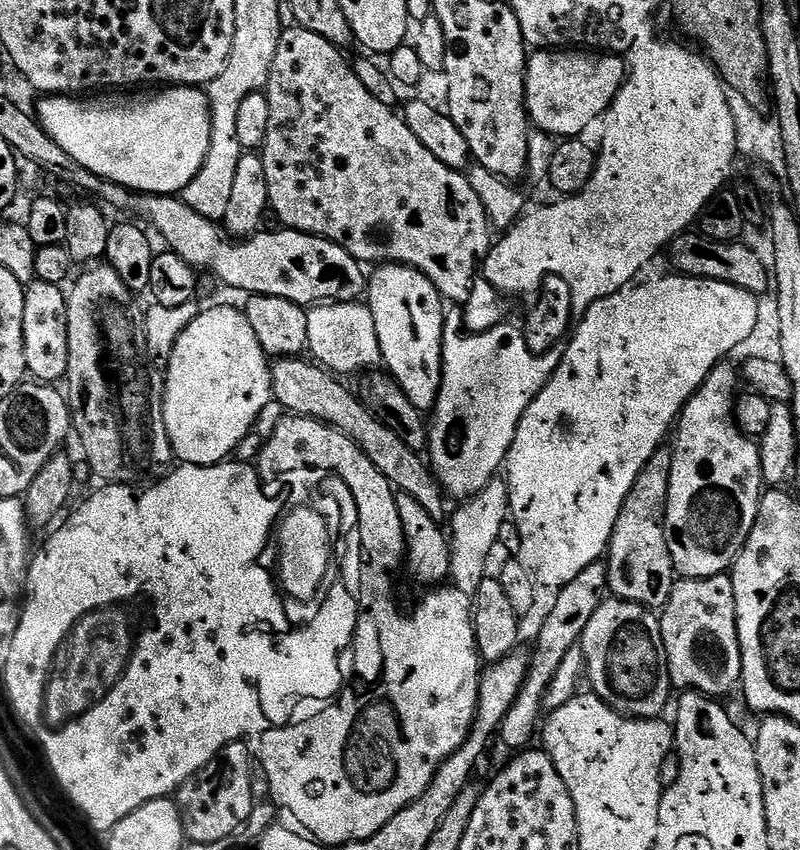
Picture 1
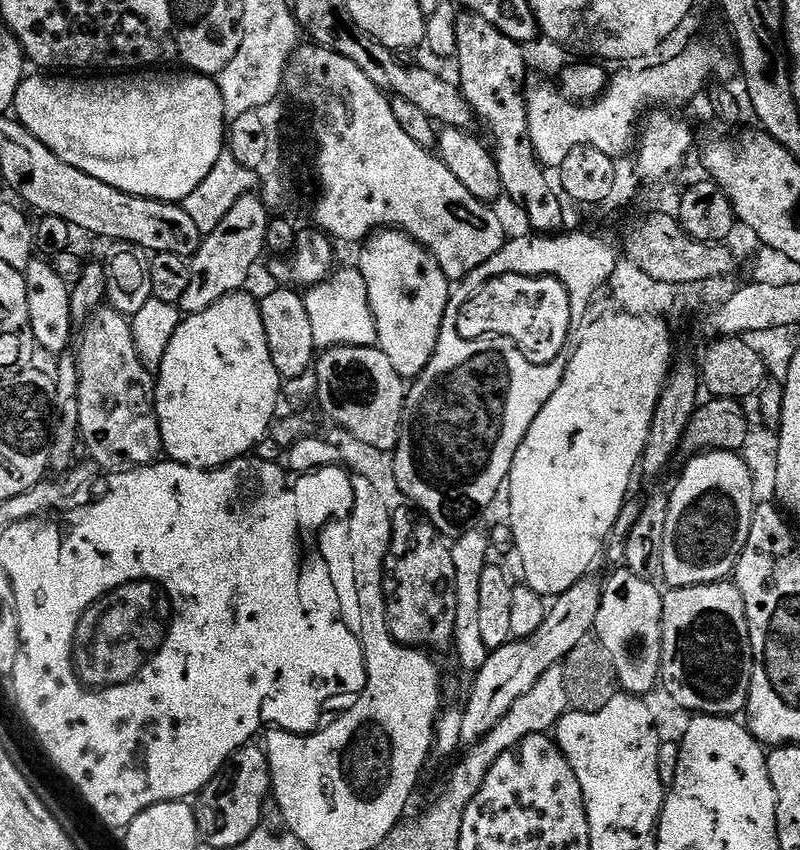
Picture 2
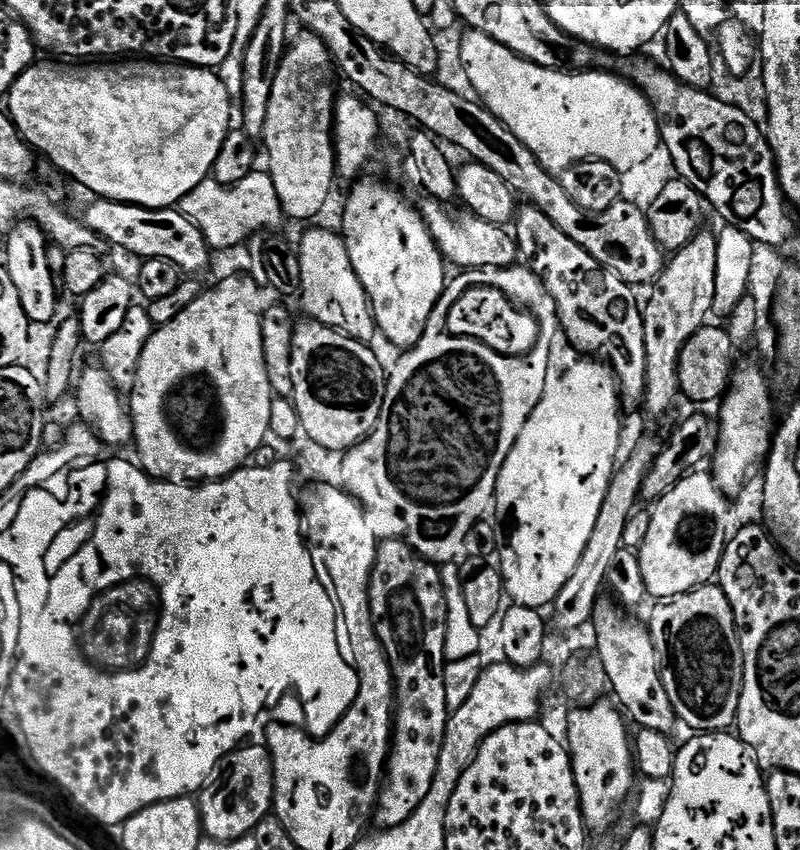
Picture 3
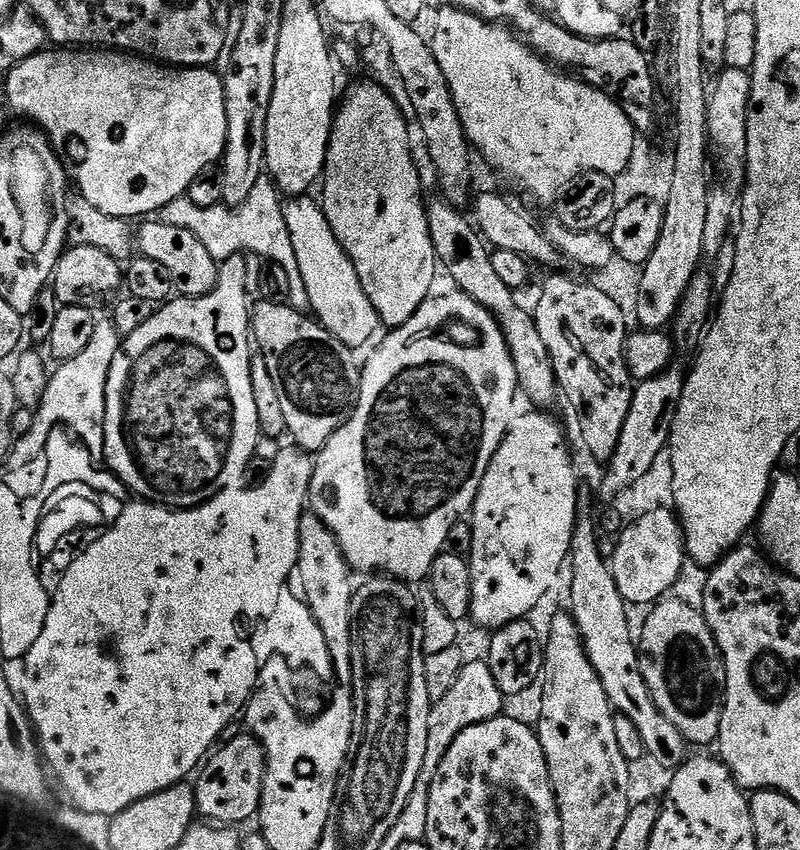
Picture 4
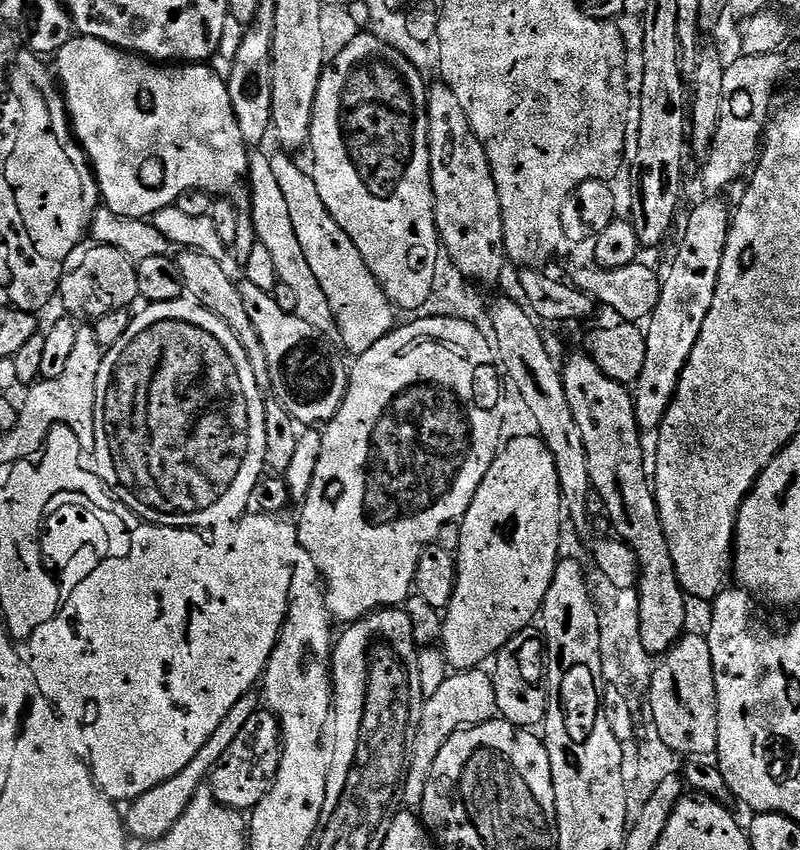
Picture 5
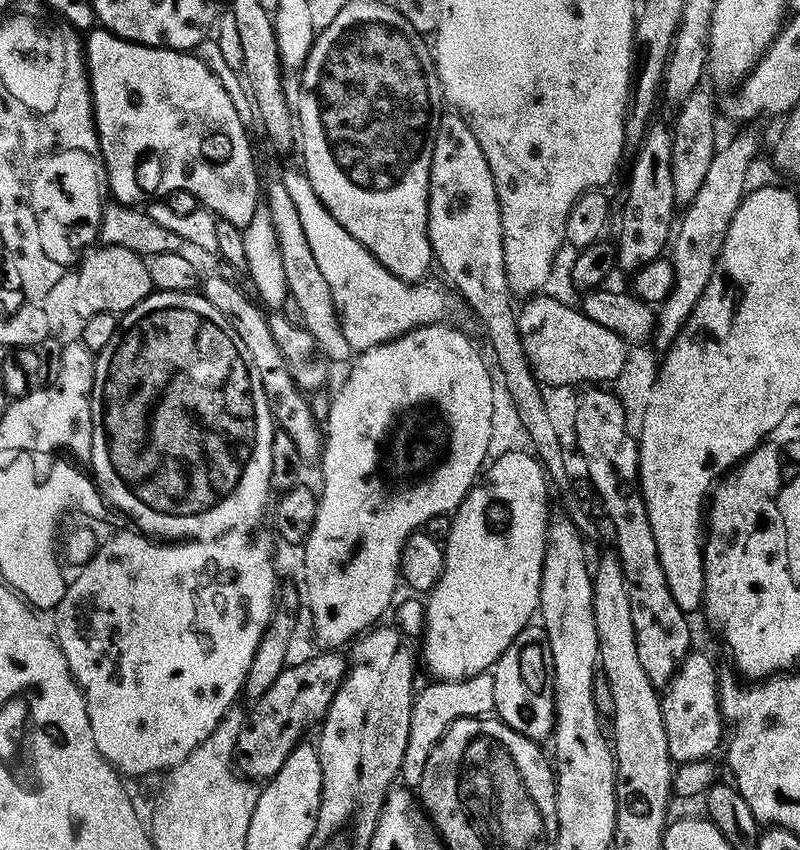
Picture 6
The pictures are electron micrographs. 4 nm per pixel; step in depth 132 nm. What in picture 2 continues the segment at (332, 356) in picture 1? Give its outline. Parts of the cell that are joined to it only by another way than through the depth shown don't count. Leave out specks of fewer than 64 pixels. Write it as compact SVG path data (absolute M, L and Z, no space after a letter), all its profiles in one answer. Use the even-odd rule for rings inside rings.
M337 267L324 283L315 284L313 288L307 289L303 297L306 314L310 314L310 327L314 329L317 349L338 346L371 348L376 344L378 330L374 322L366 282L362 278L359 267Z

